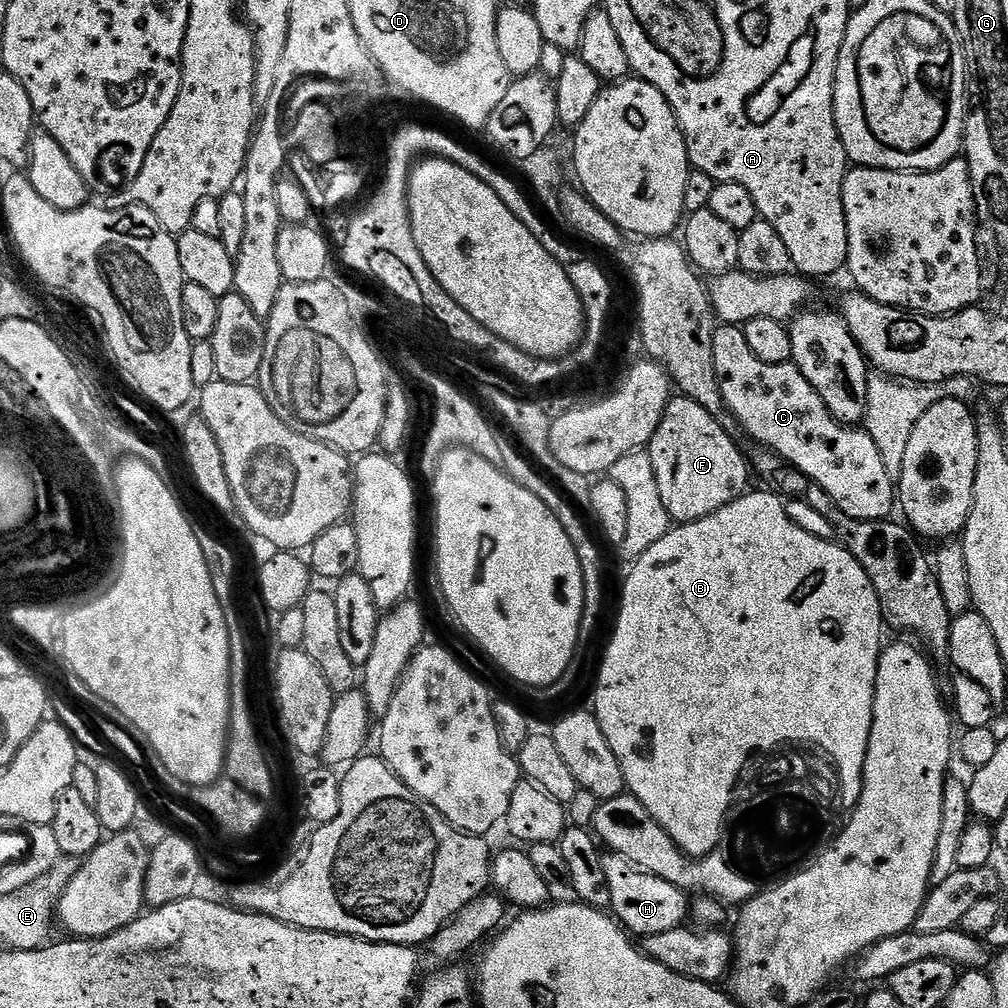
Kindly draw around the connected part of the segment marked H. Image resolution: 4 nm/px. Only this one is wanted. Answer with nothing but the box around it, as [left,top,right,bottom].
[603,854,690,938]

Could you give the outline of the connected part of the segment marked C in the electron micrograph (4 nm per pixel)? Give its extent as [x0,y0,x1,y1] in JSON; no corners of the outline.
[714,323,898,520]

